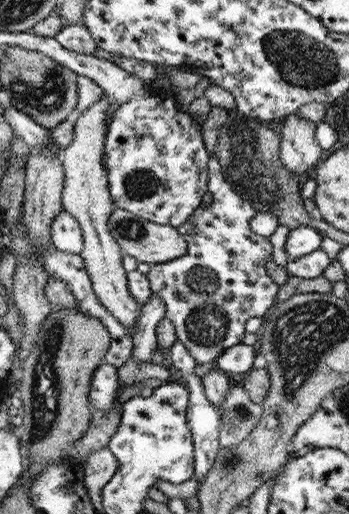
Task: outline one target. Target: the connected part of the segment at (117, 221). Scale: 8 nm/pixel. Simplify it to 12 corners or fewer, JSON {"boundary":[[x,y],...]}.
{"boundary":[[114,208],[122,254],[166,263],[187,254],[178,228]]}

